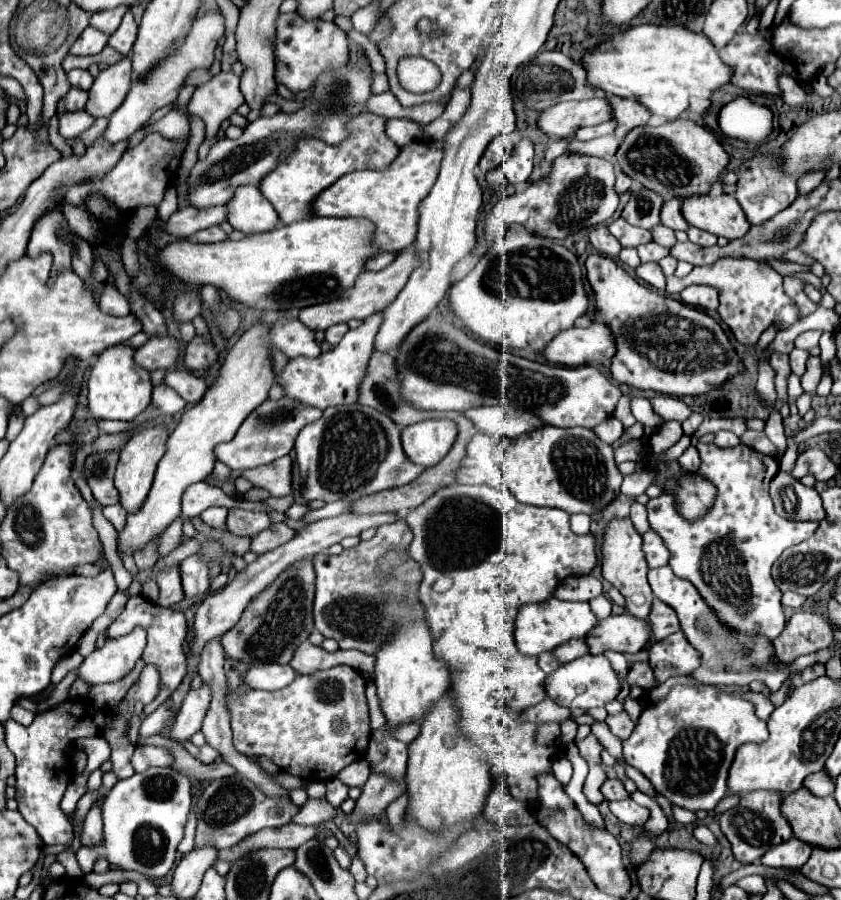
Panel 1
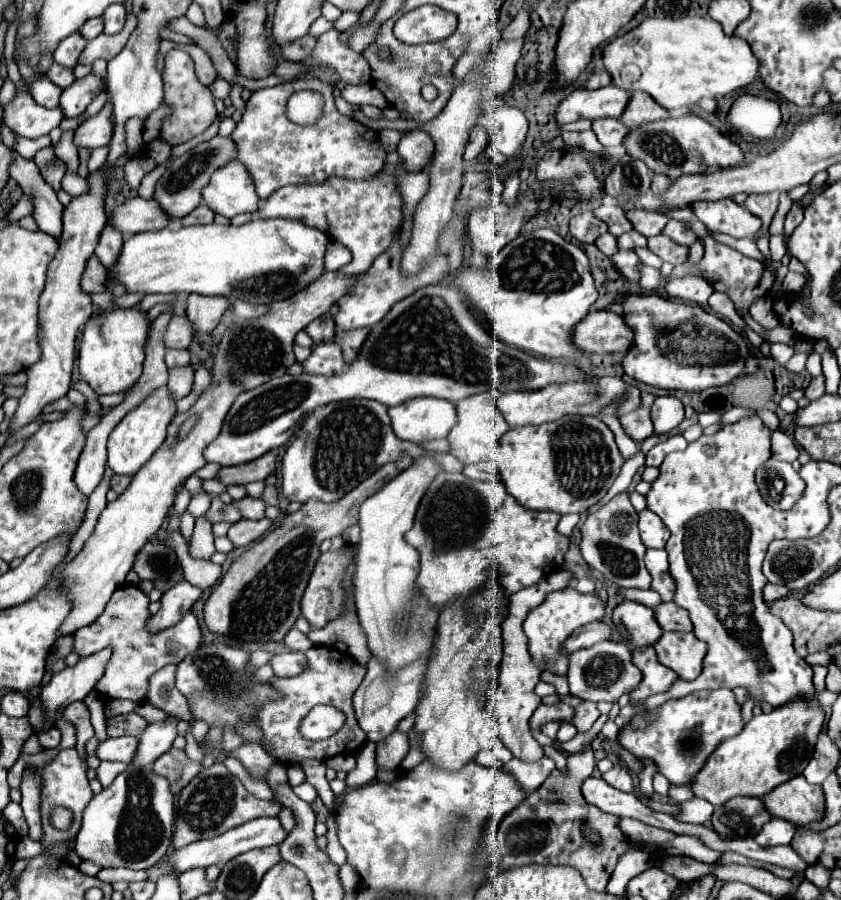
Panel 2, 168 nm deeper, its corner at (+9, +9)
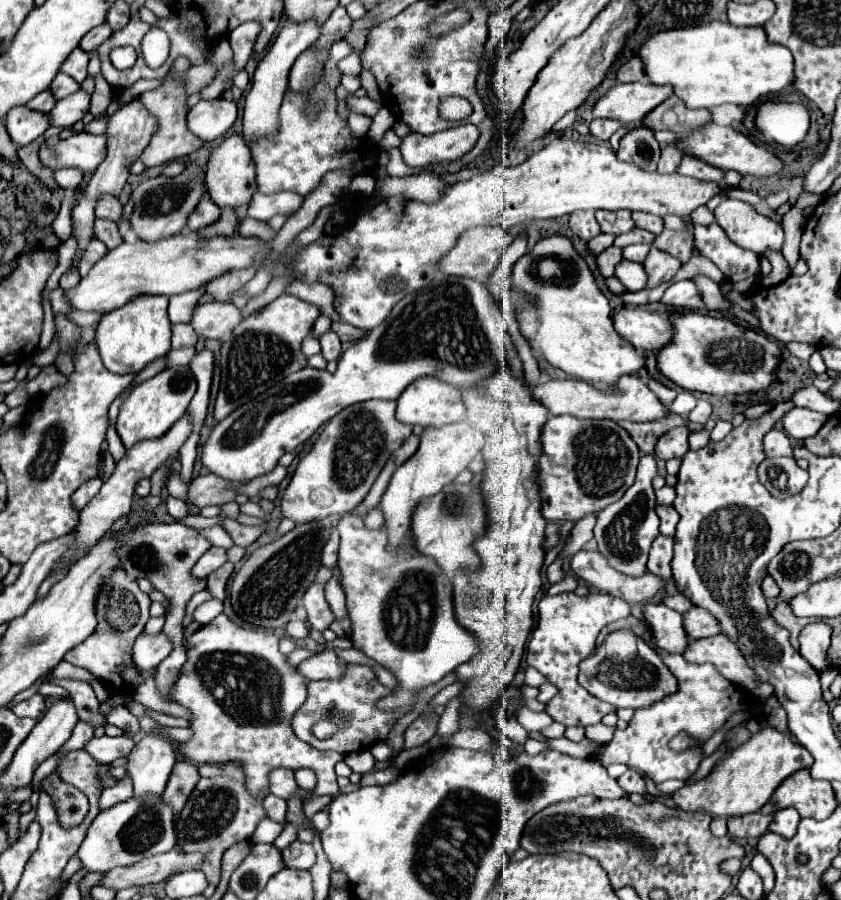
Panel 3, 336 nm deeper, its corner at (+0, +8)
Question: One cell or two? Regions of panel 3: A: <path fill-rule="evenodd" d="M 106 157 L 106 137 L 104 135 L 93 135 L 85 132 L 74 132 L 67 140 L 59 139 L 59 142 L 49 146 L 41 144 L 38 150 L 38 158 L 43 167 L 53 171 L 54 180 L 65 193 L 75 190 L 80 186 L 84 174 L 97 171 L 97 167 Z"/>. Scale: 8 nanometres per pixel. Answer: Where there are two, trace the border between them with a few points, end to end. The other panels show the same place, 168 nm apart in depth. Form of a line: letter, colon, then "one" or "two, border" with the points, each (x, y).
A: two, border (54, 173), (62, 168), (76, 168), (84, 173)

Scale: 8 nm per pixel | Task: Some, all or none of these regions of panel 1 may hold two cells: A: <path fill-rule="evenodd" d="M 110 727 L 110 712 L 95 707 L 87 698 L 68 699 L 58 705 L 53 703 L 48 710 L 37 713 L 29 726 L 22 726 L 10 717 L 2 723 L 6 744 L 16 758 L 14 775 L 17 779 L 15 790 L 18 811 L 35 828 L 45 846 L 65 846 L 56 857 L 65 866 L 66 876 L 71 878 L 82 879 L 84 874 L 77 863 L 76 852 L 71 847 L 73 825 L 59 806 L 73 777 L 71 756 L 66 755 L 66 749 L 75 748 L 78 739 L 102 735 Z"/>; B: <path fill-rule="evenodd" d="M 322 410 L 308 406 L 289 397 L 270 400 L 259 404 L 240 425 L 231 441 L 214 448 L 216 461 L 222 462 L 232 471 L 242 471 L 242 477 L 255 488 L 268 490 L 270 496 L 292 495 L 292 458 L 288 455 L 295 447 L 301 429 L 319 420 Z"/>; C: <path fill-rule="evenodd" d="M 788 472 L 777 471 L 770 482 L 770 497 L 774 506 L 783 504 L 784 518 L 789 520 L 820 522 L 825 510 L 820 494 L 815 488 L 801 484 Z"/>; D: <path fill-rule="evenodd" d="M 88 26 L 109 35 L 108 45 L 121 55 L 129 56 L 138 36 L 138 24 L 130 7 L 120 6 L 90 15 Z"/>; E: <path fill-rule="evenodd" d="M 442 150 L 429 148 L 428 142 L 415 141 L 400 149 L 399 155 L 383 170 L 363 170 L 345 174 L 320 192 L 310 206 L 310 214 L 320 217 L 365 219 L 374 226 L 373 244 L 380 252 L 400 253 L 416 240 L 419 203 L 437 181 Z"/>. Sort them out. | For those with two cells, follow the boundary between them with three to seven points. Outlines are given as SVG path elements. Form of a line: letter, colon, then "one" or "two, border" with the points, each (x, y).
A: one
B: two, border (287, 455), (281, 455), (268, 463), (256, 465), (242, 471)
C: one
D: two, border (129, 10), (122, 16), (120, 24), (114, 32), (109, 35)
E: one

